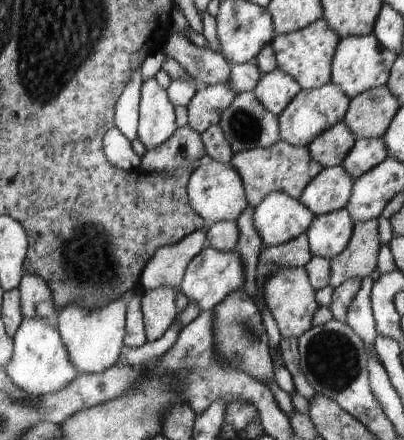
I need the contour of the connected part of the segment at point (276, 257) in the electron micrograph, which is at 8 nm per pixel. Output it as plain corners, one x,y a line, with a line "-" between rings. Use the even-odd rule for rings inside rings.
306,233
288,243
276,247
264,247
256,270
258,295
262,298
262,284
273,269
277,267
304,267
312,257

